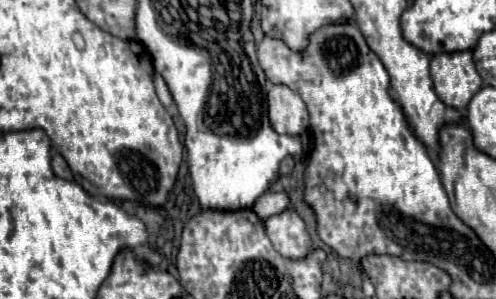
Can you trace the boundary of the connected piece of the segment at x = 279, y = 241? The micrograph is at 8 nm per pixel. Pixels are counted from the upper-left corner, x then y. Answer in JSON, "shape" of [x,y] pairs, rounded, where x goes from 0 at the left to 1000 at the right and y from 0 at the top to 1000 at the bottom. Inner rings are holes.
{"shape":[[[585,699],[532,732],[532,759],[552,833],[573,860],[609,866],[629,833],[613,739]]]}

